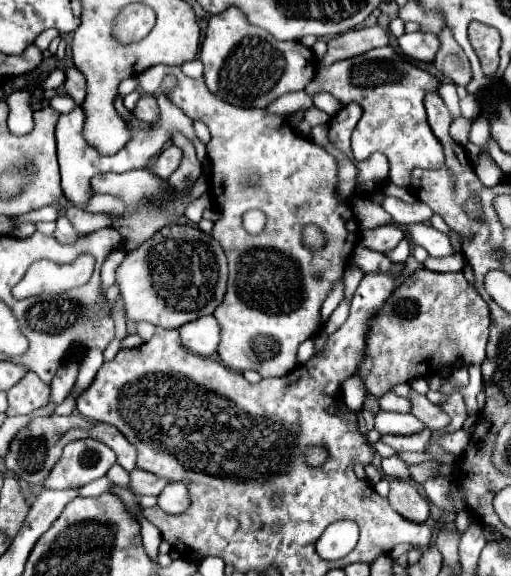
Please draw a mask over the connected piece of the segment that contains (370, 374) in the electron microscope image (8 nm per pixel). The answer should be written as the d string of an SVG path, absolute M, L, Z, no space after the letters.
M421 268L407 276L389 296L381 312L373 316L365 340L365 356L355 374L363 380L369 394L379 398L395 384L427 374L439 374L443 364L449 368L481 364L485 360L487 336L489 308L465 280L463 272L439 274Z

